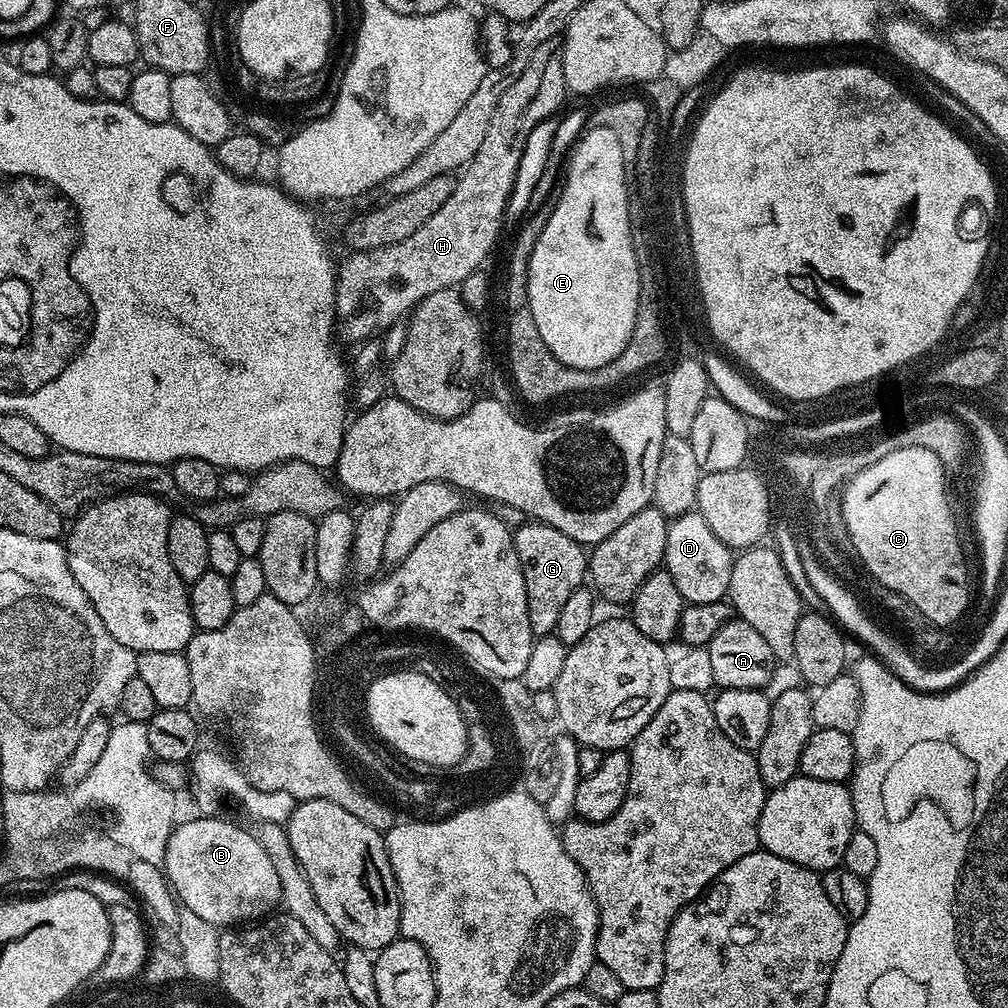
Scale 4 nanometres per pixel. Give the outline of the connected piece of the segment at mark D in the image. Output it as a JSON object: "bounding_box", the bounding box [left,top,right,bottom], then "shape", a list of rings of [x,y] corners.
{"bounding_box":[662,511,733,604],"shape":[[[699,511],[687,512],[669,523],[662,568],[674,578],[674,586],[678,586],[678,594],[682,594],[685,602],[709,604],[724,600],[730,586],[733,559],[733,549],[727,548],[722,538],[706,526],[706,518],[702,518]]]}

